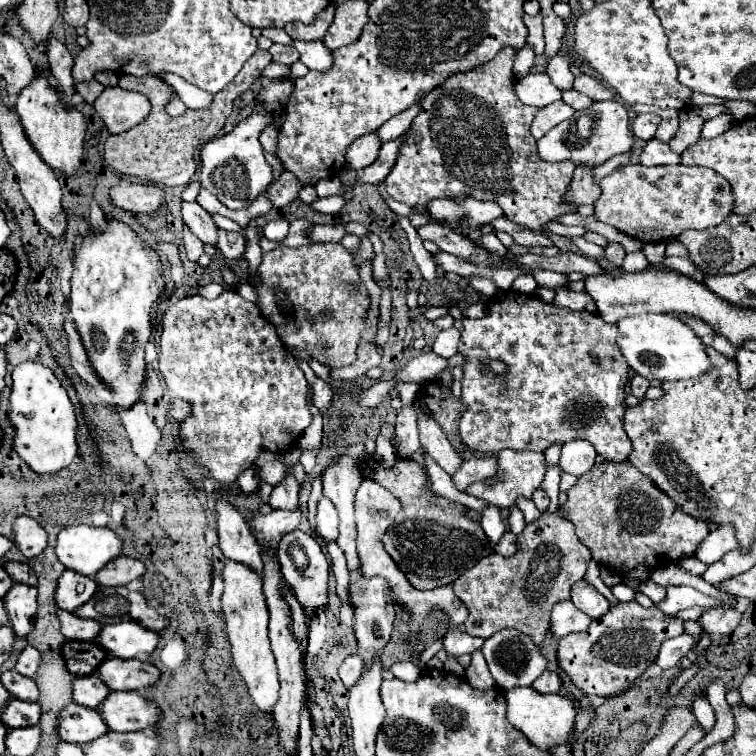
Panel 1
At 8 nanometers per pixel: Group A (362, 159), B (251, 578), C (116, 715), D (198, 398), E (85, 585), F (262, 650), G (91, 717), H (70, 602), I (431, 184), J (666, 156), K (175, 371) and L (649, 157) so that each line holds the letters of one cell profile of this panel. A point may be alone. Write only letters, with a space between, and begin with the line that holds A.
A
B F
C
D K
E H
G
I
J L

